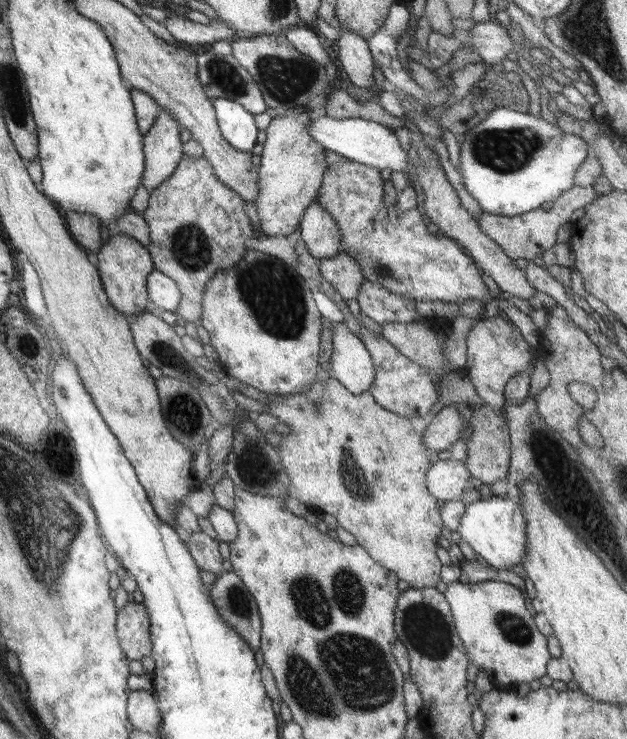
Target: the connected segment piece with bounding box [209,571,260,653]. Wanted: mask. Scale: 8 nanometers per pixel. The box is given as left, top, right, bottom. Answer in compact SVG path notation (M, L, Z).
M233 571L217 575L209 586L215 611L237 635L251 647L253 653L260 645L260 616L251 594Z

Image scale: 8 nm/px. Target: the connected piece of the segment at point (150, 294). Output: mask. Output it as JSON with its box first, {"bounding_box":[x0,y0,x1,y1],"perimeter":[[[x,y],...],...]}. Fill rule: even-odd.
{"bounding_box":[145,268,181,312],"perimeter":[[[153,268],[145,281],[147,298],[163,311],[172,312],[177,309],[181,292],[171,278]]]}

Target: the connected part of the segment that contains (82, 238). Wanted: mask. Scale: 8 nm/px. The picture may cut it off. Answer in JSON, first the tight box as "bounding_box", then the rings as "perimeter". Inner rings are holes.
{"bounding_box":[61,210,101,252],"perimeter":[[[73,210],[61,211],[66,228],[73,240],[86,252],[99,252],[101,248],[100,222],[93,214]]]}

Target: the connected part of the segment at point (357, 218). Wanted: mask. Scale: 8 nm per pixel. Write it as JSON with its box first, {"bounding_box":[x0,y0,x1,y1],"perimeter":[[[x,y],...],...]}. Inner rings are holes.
{"bounding_box":[316,161,509,305],"perimeter":[[[339,161],[339,167],[331,169],[327,166],[325,169],[325,173],[323,173],[323,181],[321,181],[321,187],[317,191],[316,202],[323,208],[323,210],[327,210],[329,214],[331,214],[331,218],[333,218],[335,224],[337,224],[337,228],[339,228],[339,234],[341,234],[341,245],[342,245],[342,252],[345,254],[349,254],[353,260],[355,260],[356,265],[359,267],[361,274],[363,274],[363,278],[365,281],[375,282],[375,284],[381,284],[385,290],[389,290],[391,294],[401,294],[401,296],[407,296],[407,298],[411,298],[411,300],[441,300],[441,302],[445,303],[463,303],[465,301],[481,301],[484,305],[491,301],[492,299],[497,302],[497,299],[501,300],[509,300],[509,295],[505,294],[491,294],[489,290],[487,290],[487,286],[483,284],[483,280],[481,280],[481,270],[478,266],[470,259],[467,254],[464,254],[459,248],[459,244],[452,239],[449,239],[445,236],[440,234],[431,234],[423,225],[421,221],[421,210],[413,207],[406,211],[399,211],[397,209],[397,205],[385,205],[383,203],[383,180],[381,179],[381,175],[377,169],[373,167],[369,167],[367,165],[362,165],[358,162],[353,161]]]}

